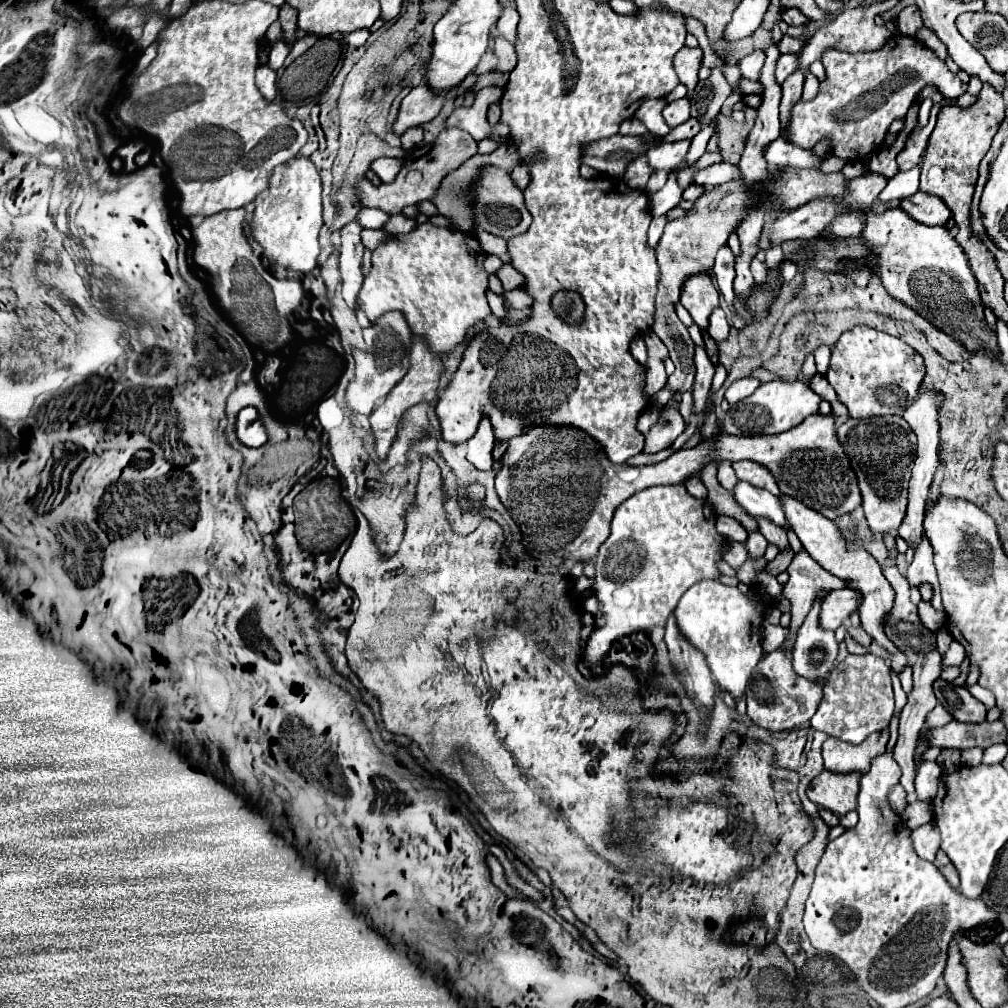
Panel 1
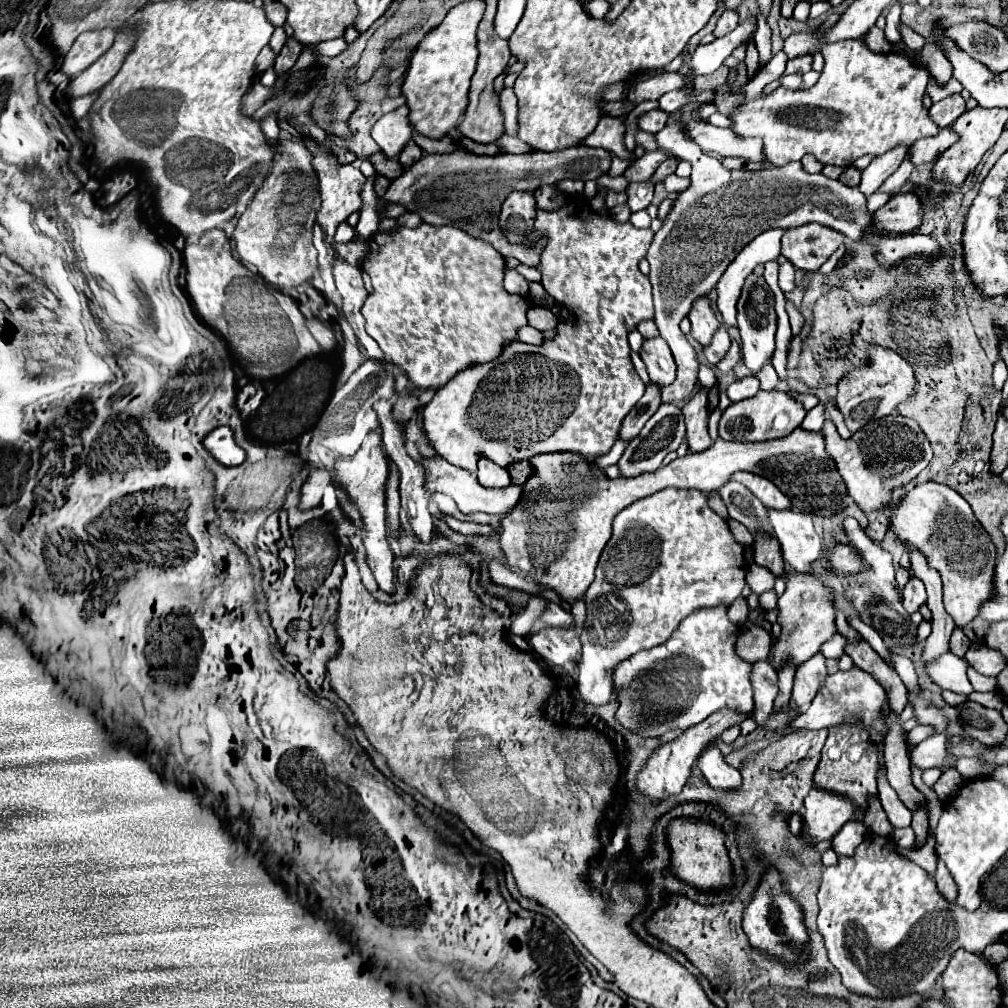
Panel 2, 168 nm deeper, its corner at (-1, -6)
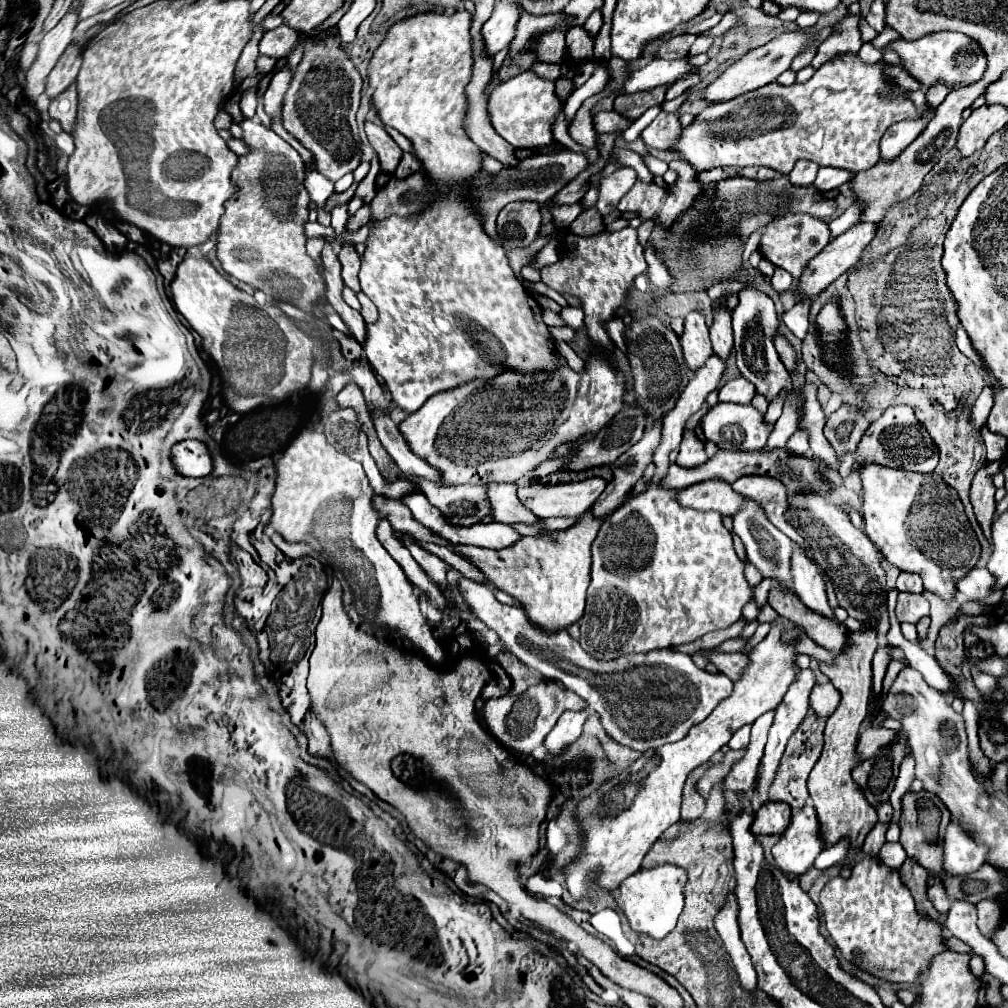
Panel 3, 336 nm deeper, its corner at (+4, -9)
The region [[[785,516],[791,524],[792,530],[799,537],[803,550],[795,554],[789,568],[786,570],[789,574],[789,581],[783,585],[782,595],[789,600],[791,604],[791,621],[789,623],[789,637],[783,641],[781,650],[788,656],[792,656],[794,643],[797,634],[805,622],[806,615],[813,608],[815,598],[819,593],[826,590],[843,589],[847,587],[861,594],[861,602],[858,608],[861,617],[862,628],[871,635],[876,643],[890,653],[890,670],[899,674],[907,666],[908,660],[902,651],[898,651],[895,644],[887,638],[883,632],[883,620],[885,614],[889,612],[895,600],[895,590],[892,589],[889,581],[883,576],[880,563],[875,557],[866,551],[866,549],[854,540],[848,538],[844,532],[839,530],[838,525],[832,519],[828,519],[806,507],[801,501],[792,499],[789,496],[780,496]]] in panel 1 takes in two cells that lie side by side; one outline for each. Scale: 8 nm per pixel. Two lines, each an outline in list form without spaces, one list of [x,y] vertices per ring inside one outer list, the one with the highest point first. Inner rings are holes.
[[[780,496],[780,498],[782,499],[785,516],[789,520],[792,530],[799,537],[803,550],[807,551],[809,556],[831,573],[831,575],[835,575],[835,577],[845,581],[847,588],[861,594],[861,602],[858,608],[858,613],[861,617],[860,625],[862,625],[862,628],[868,635],[875,639],[876,643],[891,654],[890,670],[899,674],[907,666],[908,660],[905,654],[902,651],[898,651],[895,644],[883,632],[883,620],[885,619],[885,614],[889,612],[893,605],[895,590],[892,589],[889,581],[883,576],[880,563],[876,561],[869,551],[860,546],[853,537],[848,538],[844,532],[840,531],[836,522],[832,519],[828,519],[821,515],[821,513],[806,507],[797,499],[792,499],[789,496]]]
[[[804,550],[795,554],[786,571],[789,581],[783,585],[782,595],[791,604],[791,621],[788,627],[789,637],[783,641],[780,648],[785,654],[792,656],[797,634],[805,622],[806,615],[810,613],[810,608],[813,608],[815,598],[824,590],[843,589],[847,587],[847,583],[831,575]]]

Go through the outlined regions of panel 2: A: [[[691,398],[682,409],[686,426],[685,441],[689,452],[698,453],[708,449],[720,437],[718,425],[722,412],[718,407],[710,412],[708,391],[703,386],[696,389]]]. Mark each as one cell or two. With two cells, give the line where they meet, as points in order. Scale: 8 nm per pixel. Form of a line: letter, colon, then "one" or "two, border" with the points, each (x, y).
A: two, border (710, 412), (707, 417), (707, 432), (712, 441)

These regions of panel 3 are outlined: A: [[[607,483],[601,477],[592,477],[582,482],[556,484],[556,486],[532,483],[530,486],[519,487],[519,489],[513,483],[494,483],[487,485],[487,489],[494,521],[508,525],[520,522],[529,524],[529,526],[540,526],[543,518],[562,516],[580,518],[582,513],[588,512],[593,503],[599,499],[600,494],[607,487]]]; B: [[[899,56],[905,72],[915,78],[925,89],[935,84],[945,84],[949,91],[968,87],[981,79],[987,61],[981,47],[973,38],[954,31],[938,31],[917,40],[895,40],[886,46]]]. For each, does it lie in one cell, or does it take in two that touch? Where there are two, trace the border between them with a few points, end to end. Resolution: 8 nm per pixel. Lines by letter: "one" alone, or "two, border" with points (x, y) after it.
A: two, border (517, 489), (516, 493), (520, 501), (535, 515), (542, 518)
B: one

